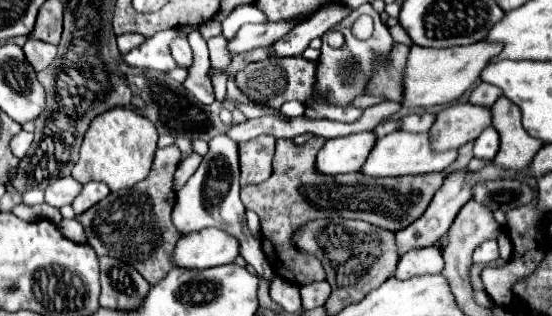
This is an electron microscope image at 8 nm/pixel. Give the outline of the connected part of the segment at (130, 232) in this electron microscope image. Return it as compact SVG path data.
M167 146L155 152L153 168L149 176L135 186L119 192L111 192L105 200L77 216L87 232L87 244L95 248L97 256L115 256L131 264L149 284L163 278L171 270L169 256L179 240L179 232L171 222L171 210L175 204L173 174L181 162L179 148Z

